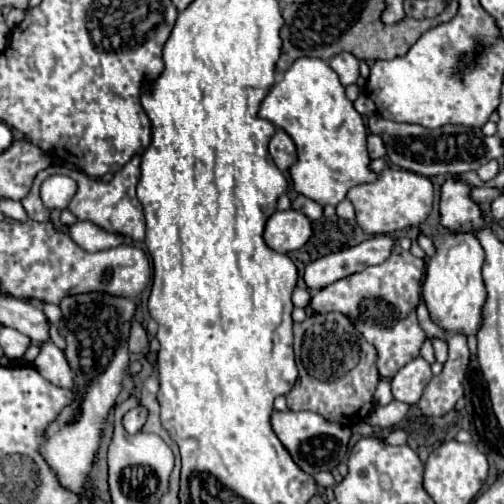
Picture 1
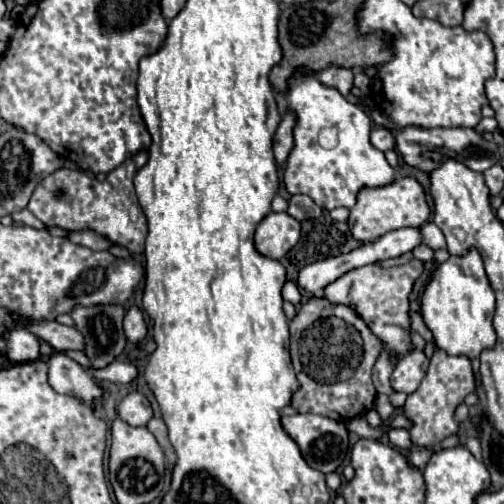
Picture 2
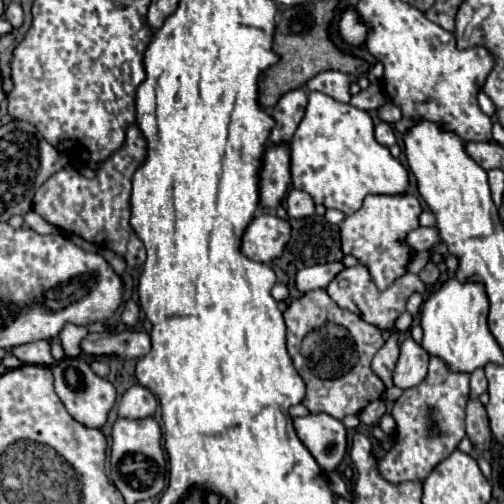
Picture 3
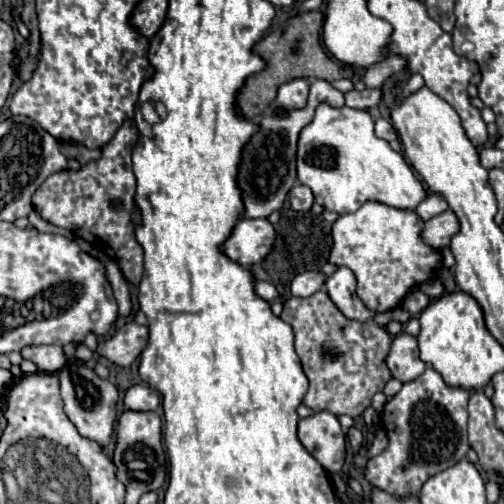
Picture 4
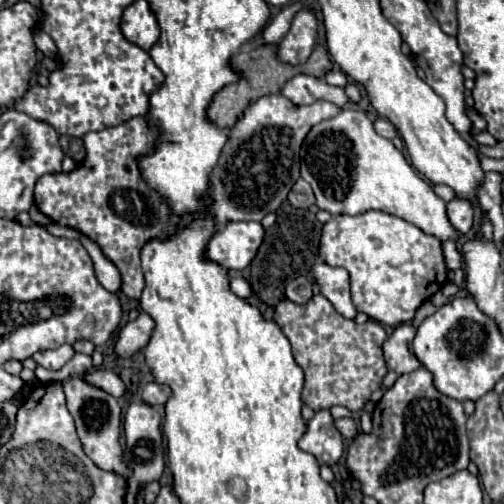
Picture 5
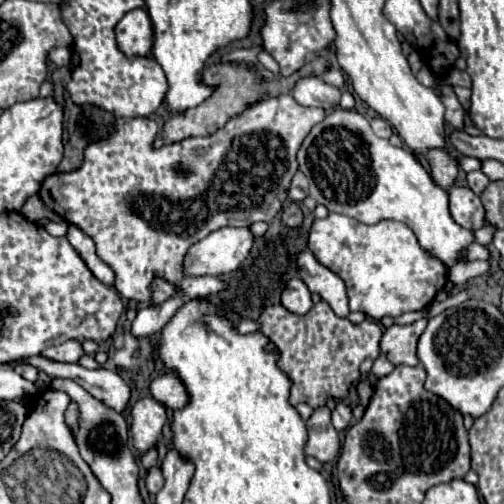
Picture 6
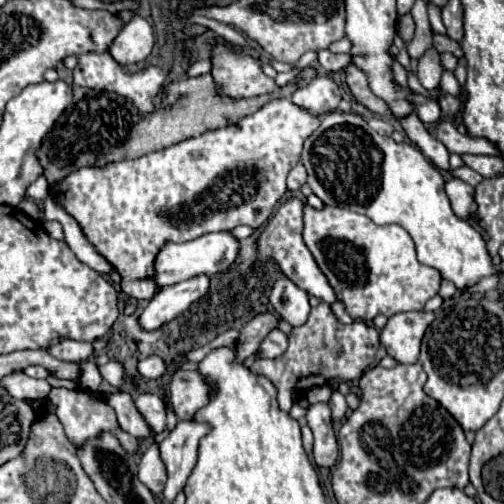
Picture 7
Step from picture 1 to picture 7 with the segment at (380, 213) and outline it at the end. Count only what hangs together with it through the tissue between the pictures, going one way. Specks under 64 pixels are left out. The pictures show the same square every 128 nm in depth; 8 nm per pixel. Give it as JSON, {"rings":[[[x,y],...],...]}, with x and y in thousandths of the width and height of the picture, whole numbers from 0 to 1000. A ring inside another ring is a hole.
{"rings":[[[603,409],[603,484],[702,635],[738,639],[750,623],[774,631],[794,619],[837,615],[845,595],[869,583],[877,560],[865,532],[829,520],[821,480],[802,452],[790,444],[750,448],[730,429],[687,413],[623,417]]]}

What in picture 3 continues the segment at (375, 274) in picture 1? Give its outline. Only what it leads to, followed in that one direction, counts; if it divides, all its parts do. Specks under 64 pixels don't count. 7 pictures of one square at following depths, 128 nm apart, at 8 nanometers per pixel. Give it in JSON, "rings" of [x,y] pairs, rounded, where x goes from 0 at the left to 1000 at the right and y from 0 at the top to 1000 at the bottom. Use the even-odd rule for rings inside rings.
{"rings":[[[706,528],[706,532],[683,532],[655,563],[651,563],[651,583],[655,591],[675,603],[679,611],[690,611],[698,619],[714,619],[718,623],[718,635],[726,635],[730,643],[742,643],[746,651],[754,655],[778,655],[782,651],[782,639],[786,631],[802,619],[806,611],[806,595],[813,583],[829,579],[829,575],[849,575],[849,567],[825,548],[825,544],[813,544],[806,540],[802,548],[786,552],[778,567],[770,567],[766,575],[750,575],[746,563],[738,560],[738,548],[730,540],[726,528]]]}

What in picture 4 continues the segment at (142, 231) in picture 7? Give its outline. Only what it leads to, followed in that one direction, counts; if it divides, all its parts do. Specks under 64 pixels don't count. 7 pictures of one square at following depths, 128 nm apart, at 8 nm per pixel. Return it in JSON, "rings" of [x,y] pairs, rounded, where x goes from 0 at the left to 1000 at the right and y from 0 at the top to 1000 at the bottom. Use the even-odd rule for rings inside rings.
{"rings":[[[623,159],[615,167],[611,210],[587,222],[567,222],[563,230],[536,226],[516,242],[516,258],[500,270],[500,278],[484,290],[480,321],[472,337],[472,369],[484,389],[484,425],[480,433],[532,433],[540,421],[556,417],[575,373],[587,365],[587,282],[595,258],[615,246],[619,222],[635,198],[651,198],[663,214],[683,210],[683,187],[667,179],[647,159]],[[250,238],[230,270],[202,294],[202,310],[159,337],[119,337],[87,357],[67,381],[67,417],[99,444],[135,452],[151,468],[179,480],[190,496],[226,516],[246,552],[274,567],[282,556],[282,488],[270,480],[270,349],[262,341],[262,294],[274,278],[266,238]]]}

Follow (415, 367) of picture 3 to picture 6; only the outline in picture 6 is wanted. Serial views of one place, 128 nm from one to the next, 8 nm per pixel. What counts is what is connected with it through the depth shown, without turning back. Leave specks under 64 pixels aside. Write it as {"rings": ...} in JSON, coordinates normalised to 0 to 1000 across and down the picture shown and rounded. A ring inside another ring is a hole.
{"rings":[[[837,631],[837,635],[810,643],[810,647],[782,643],[762,659],[758,679],[754,679],[754,694],[782,726],[790,726],[790,722],[825,726],[829,722],[825,679],[845,651],[845,635],[849,631]]]}

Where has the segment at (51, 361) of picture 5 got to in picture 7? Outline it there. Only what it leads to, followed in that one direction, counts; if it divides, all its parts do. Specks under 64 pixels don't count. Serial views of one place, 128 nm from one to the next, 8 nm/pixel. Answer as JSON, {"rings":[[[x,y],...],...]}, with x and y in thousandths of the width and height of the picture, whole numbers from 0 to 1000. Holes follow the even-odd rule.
{"rings":[[[135,671],[99,687],[95,698],[115,714],[135,714],[135,718],[167,718],[187,702],[179,679],[151,679],[151,675],[135,675]]]}

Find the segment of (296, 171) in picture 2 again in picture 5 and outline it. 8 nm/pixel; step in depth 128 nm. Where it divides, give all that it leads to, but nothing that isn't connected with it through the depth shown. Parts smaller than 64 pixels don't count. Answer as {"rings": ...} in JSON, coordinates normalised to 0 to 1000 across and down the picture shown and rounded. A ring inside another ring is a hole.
{"rings":[[[679,214],[671,230],[631,242],[599,286],[599,353],[619,369],[627,405],[655,425],[718,425],[758,417],[810,437],[833,456],[881,476],[909,480],[905,456],[889,444],[885,401],[806,321],[782,286],[742,262],[742,246],[714,218]]]}

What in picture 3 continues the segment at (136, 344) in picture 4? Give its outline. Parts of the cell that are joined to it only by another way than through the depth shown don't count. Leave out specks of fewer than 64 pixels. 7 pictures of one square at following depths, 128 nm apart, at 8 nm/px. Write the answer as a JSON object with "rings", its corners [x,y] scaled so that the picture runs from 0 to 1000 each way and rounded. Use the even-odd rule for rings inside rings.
{"rings":[[[250,655],[238,663],[171,663],[159,694],[179,706],[238,706],[282,710],[298,698],[298,667],[278,655]]]}

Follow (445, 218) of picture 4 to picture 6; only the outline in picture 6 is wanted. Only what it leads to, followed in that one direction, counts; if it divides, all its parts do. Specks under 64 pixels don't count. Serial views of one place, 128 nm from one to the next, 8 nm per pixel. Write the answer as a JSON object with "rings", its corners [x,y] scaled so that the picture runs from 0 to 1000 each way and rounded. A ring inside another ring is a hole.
{"rings":[[[905,369],[893,381],[893,425],[925,456],[944,456],[960,448],[960,409],[952,393],[933,377]]]}

